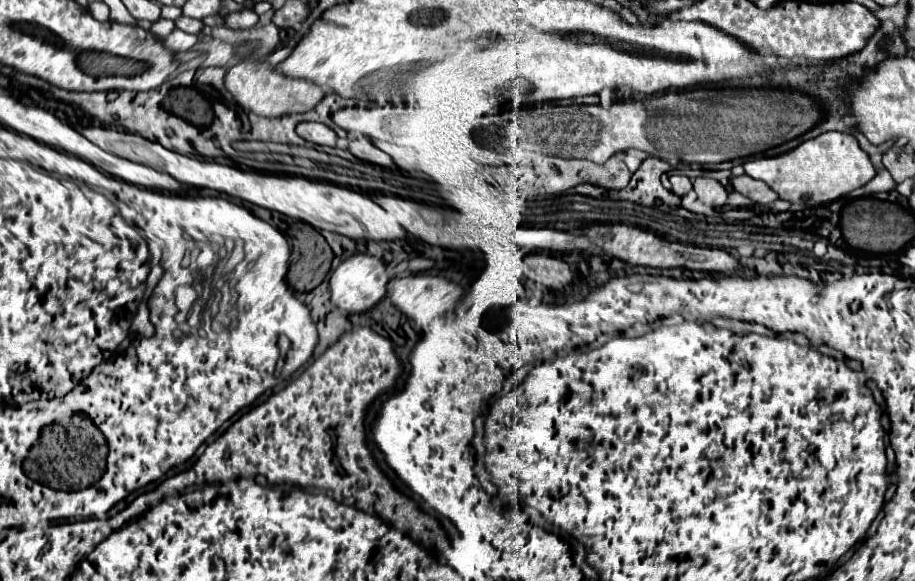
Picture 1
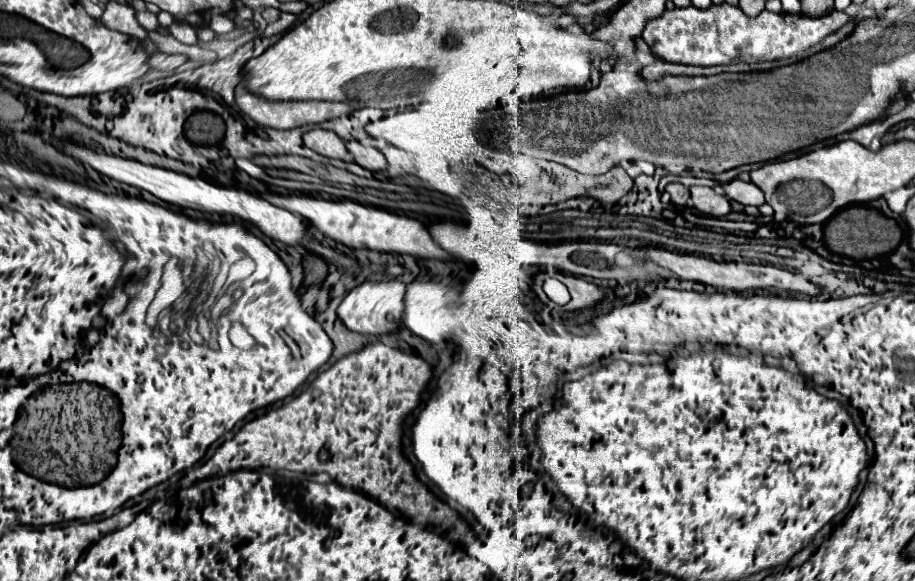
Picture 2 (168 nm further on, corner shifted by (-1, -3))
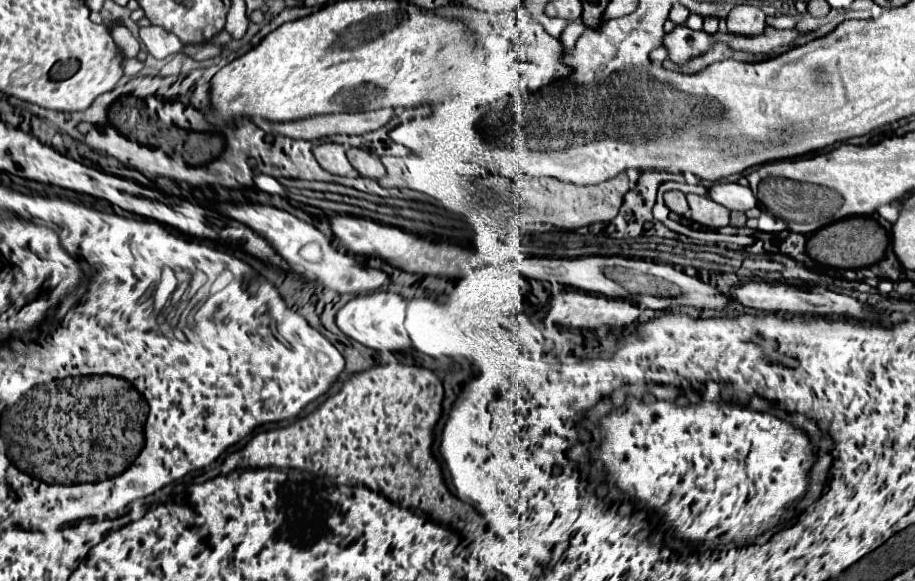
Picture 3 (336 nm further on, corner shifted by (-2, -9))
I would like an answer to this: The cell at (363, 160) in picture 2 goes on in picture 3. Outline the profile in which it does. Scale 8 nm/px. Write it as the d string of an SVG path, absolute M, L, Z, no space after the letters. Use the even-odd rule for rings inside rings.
M347 147L347 157L349 163L359 171L361 177L367 179L381 179L385 175L385 167L379 161L377 155L371 155L365 149L357 149L357 147Z

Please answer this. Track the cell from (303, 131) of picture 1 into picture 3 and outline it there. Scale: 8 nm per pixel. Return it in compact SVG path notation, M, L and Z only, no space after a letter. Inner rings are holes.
M321 143L317 147L313 147L313 155L317 157L317 163L333 173L333 175L341 175L341 177L359 177L359 173L351 167L351 163L345 157L345 149L343 145L337 143Z

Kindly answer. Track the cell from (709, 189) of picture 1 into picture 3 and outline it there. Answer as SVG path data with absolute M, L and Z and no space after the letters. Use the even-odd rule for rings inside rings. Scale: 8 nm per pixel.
M687 195L689 207L691 207L691 221L711 227L711 229L721 229L729 225L729 211L711 201L709 197L701 197L701 195Z

